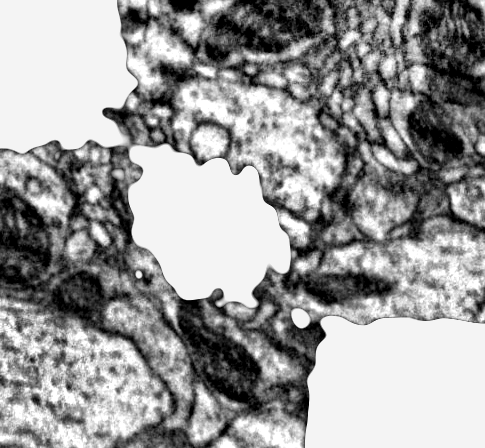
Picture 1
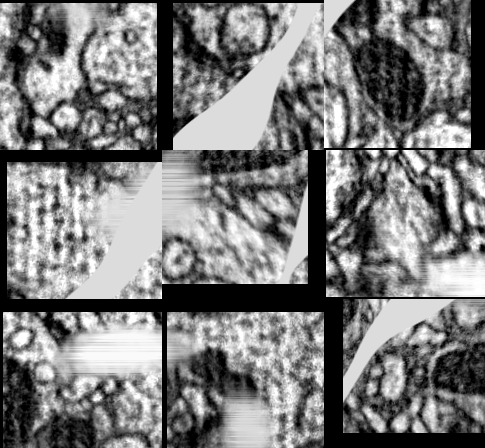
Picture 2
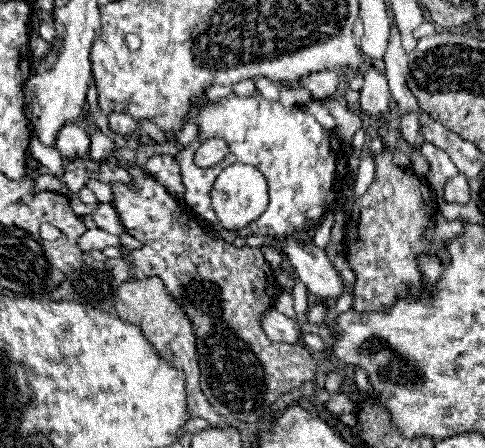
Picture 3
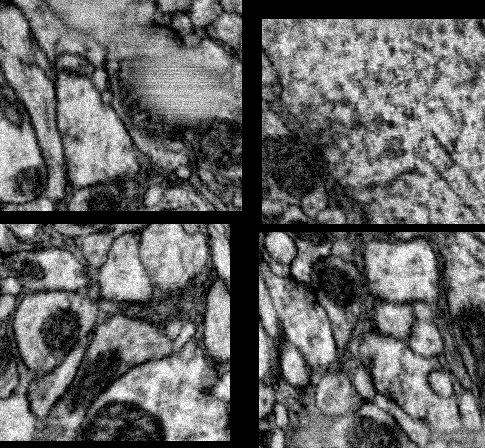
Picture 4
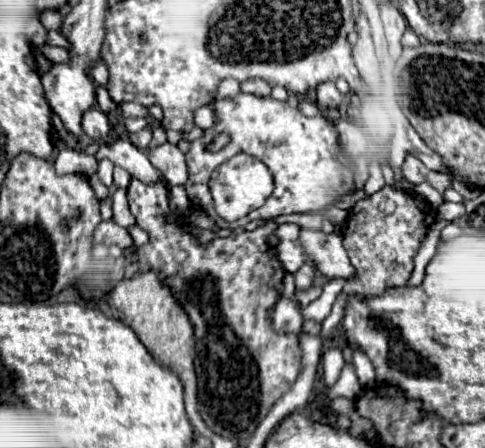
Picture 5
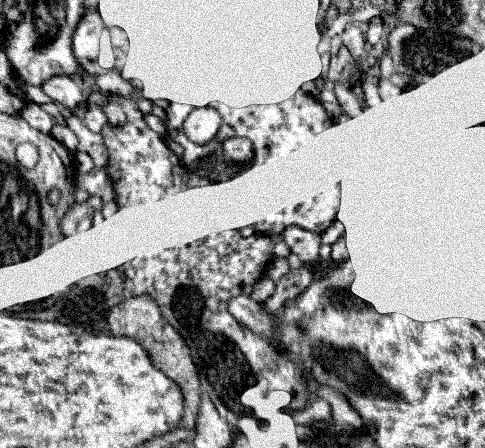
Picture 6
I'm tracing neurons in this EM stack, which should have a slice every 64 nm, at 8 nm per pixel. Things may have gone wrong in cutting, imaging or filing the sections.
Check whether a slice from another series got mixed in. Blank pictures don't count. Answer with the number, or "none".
4

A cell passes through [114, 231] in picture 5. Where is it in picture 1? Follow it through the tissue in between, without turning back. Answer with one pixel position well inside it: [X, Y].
[80, 247]

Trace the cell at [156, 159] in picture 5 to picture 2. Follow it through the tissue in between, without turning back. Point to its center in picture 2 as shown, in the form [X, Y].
[142, 133]

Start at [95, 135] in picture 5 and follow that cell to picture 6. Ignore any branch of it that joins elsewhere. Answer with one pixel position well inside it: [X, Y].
[63, 89]

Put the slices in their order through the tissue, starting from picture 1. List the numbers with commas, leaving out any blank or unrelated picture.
1, 6, 2, 3, 5

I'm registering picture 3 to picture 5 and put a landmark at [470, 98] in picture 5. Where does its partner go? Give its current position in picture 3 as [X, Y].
[484, 78]

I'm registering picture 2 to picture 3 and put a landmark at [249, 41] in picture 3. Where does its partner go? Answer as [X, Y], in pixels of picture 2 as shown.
[211, 155]

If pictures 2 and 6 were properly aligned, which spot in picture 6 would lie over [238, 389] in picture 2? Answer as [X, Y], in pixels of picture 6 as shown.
[392, 397]

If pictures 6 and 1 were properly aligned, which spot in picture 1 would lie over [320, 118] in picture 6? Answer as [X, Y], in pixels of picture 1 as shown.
[328, 145]

